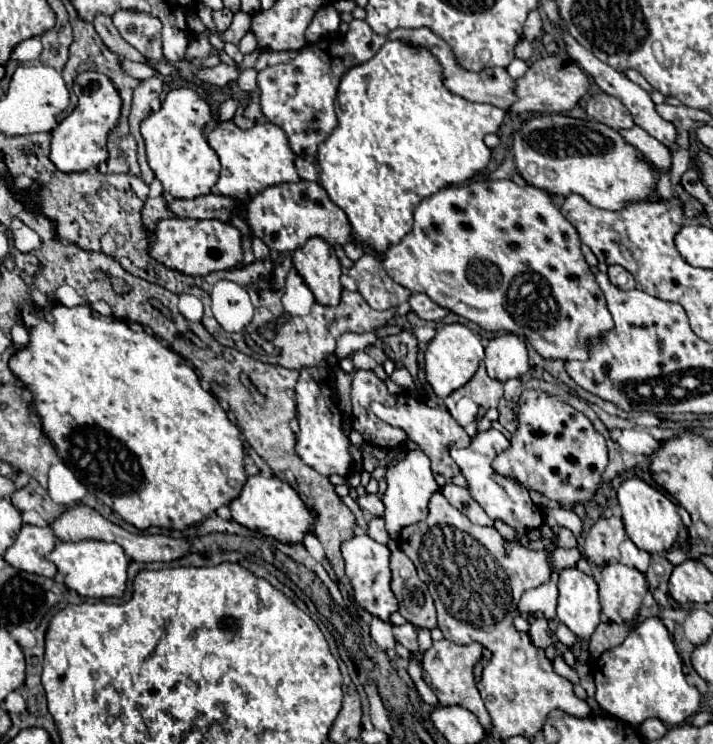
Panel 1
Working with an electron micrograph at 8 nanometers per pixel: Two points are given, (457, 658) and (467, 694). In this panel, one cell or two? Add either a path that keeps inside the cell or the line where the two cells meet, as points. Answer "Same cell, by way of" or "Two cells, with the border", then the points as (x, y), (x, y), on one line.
Same cell, by way of (457, 677)

